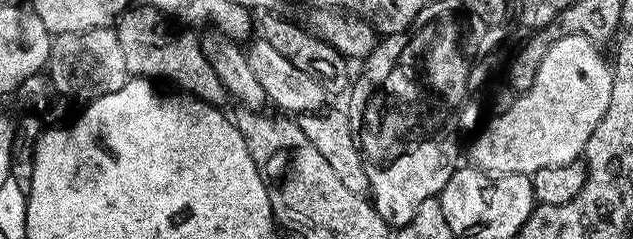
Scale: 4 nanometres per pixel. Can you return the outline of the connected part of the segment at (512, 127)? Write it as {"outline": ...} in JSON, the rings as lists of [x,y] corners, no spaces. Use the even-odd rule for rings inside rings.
{"outline":[[[564,33],[560,40],[554,41],[549,45],[548,51],[539,59],[537,65],[537,75],[532,77],[529,82],[529,91],[524,94],[517,94],[515,98],[509,102],[508,106],[503,108],[488,124],[484,127],[484,132],[477,137],[472,143],[472,148],[467,148],[466,155],[469,155],[471,166],[477,167],[479,171],[487,171],[490,175],[526,175],[532,177],[536,171],[542,169],[550,169],[551,167],[564,166],[567,163],[579,160],[584,154],[584,147],[590,141],[590,137],[594,133],[594,129],[598,129],[598,121],[602,121],[602,117],[606,117],[606,109],[610,105],[610,97],[612,96],[612,77],[614,74],[613,64],[606,56],[600,52],[601,44],[595,38],[587,39],[584,35],[569,35]]]}

